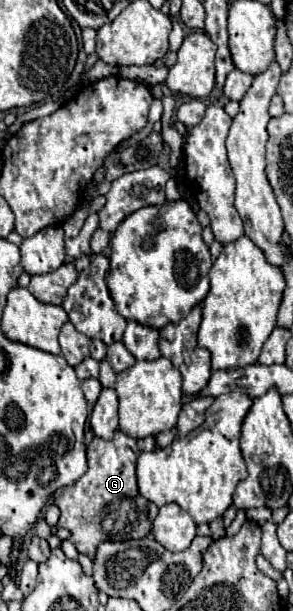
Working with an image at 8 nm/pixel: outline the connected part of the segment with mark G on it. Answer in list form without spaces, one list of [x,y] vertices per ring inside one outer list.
[[[117,430],[111,440],[93,438],[87,446],[89,470],[73,486],[65,486],[53,494],[53,504],[61,510],[57,526],[71,532],[69,540],[81,554],[93,558],[97,542],[101,540],[143,538],[149,534],[149,502],[139,496],[135,480],[135,460],[139,452],[137,440],[121,430]]]

